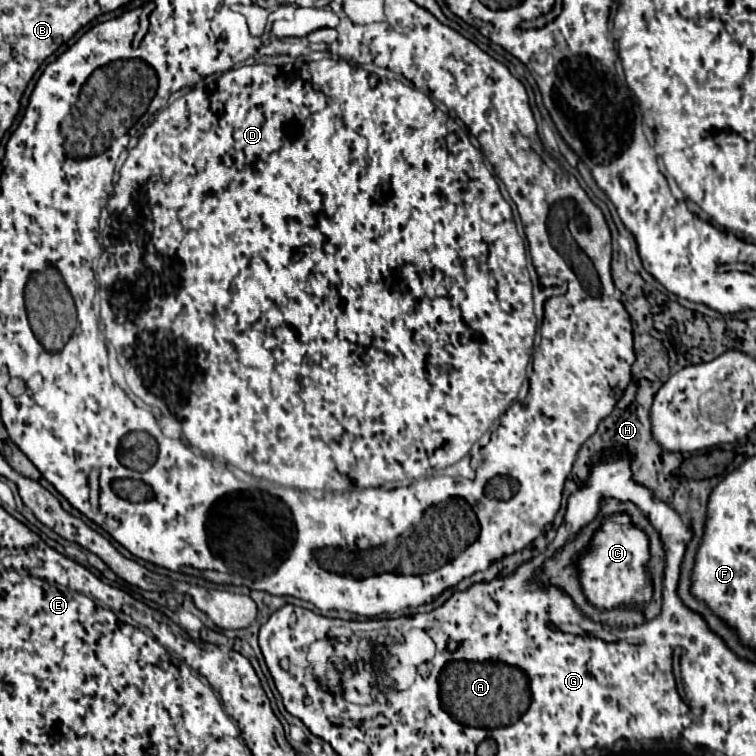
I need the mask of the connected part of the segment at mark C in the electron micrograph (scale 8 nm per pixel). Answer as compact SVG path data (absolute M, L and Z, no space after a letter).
M626 514L610 516L594 534L592 550L576 558L580 570L580 584L588 600L598 608L616 606L644 606L652 598L652 584L648 584L644 564L648 562L648 538L642 530L634 528Z

